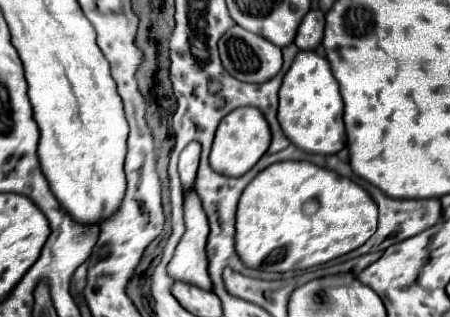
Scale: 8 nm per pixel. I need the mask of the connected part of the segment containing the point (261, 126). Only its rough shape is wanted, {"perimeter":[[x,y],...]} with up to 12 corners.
{"perimeter":[[255,107],[217,127],[209,165],[245,175],[267,151],[271,131]]}

